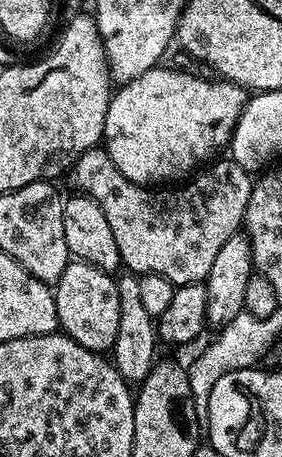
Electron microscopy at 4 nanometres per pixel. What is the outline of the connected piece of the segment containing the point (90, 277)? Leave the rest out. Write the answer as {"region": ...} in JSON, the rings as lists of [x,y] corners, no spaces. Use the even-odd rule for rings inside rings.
{"region":[[[71,260],[54,285],[60,329],[85,349],[98,354],[110,351],[118,333],[119,302],[116,281],[101,268]]]}

